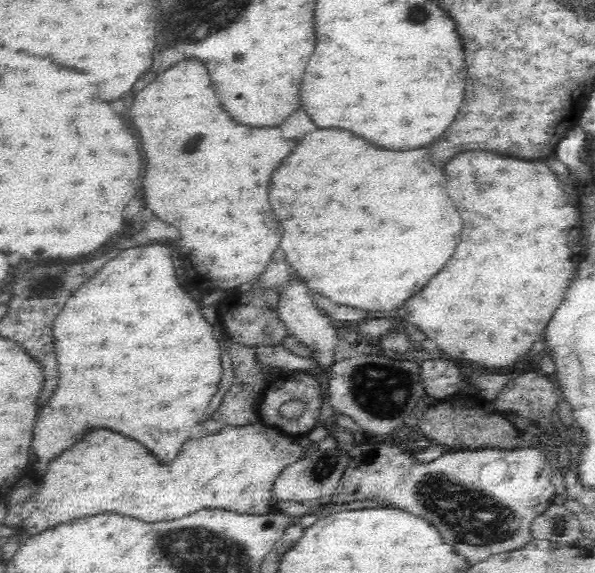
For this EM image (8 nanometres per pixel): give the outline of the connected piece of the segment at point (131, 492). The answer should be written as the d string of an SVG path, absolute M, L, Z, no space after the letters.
M253 423L245 427L226 427L216 437L210 435L204 439L192 439L182 447L180 455L168 463L168 467L160 467L140 443L112 431L96 431L68 449L66 455L60 455L47 465L42 487L33 497L34 513L26 519L26 523L22 521L20 524L28 536L34 536L56 523L98 515L104 511L134 517L144 523L180 519L201 509L228 509L242 515L264 515L275 510L274 483L282 471L302 459L306 449L304 441L291 434Z

